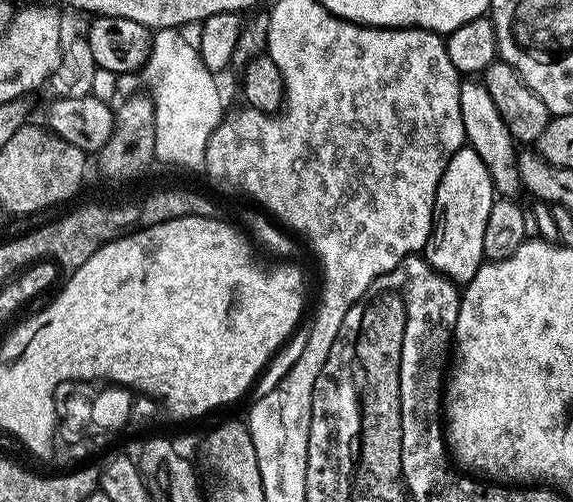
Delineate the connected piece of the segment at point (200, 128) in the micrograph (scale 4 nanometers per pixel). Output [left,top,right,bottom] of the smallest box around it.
[151,29,222,169]

